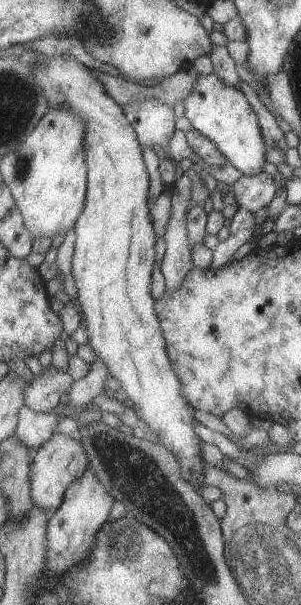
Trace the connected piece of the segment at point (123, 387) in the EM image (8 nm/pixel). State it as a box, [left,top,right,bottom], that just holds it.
[32,54,204,489]

